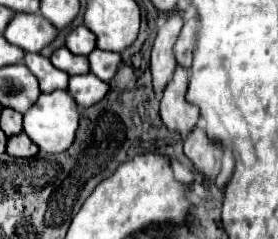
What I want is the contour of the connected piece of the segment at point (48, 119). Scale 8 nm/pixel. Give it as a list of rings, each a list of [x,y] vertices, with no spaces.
[[[67,91],[41,93],[39,99],[33,103],[33,107],[29,107],[29,111],[23,115],[23,131],[45,153],[65,151],[69,143],[73,143],[77,125],[79,125],[79,107]]]

